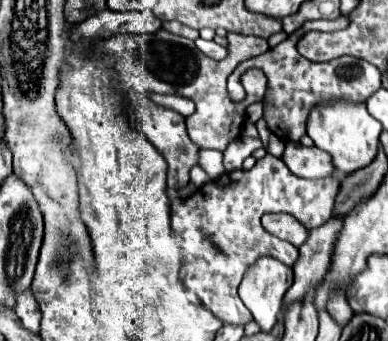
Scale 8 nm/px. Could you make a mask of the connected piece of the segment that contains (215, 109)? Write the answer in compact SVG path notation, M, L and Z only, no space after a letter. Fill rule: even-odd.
M157 30L155 34L145 34L145 36L137 36L137 34L121 34L121 36L113 36L109 40L101 40L99 44L95 44L95 52L97 54L105 54L105 56L115 56L115 78L121 82L121 86L129 88L129 76L133 76L131 86L145 94L145 92L157 92L157 94L179 94L185 98L191 98L195 102L195 114L187 118L187 132L191 136L191 140L199 146L199 148L215 148L215 150L223 150L227 148L227 144L235 138L239 138L241 130L243 130L243 122L245 122L245 110L250 104L263 100L267 90L267 78L263 74L263 70L253 68L247 70L243 74L243 86L247 92L247 102L231 102L225 82L229 78L229 74L235 70L237 64L241 64L243 60L255 58L263 52L269 50L269 44L265 38L259 36L241 36L241 34L227 34L227 58L223 60L213 60L209 56L205 56L193 40L187 40L183 36L175 36L167 30ZM127 50L131 50L133 54L139 56L141 64L145 66L147 74L147 82L137 80L135 76L143 76L143 74L129 74L127 72Z

